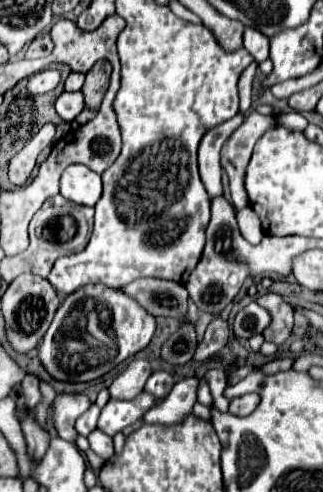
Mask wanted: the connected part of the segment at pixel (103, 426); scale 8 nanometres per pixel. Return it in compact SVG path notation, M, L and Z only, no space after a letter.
M141 392L133 400L115 400L111 398L107 406L101 410L97 428L107 436L115 436L123 428L135 424L151 406L155 404L155 396Z

